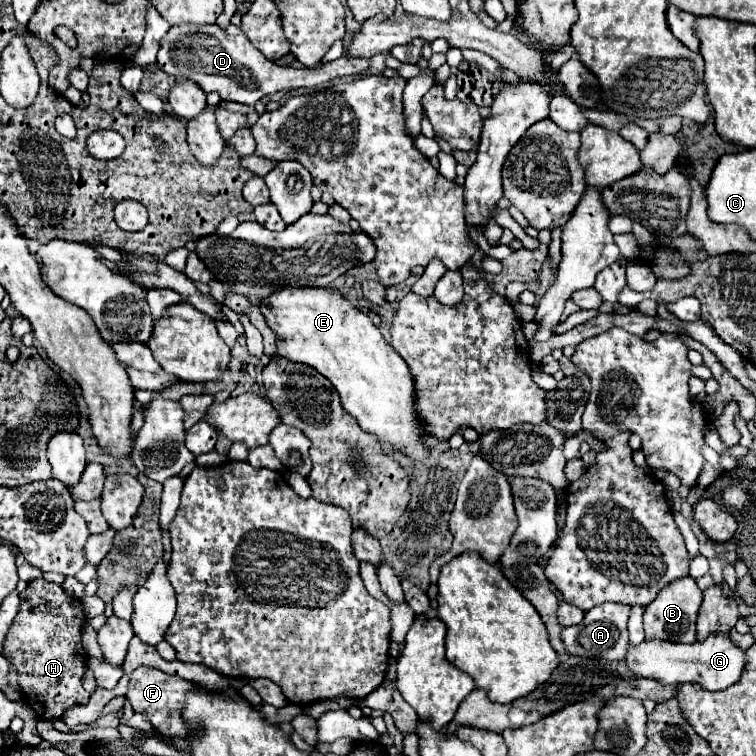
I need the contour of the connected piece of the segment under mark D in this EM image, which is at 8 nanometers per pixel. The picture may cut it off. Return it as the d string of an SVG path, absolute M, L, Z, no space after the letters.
M180 24L172 26L160 40L160 68L176 78L176 80L196 80L196 84L204 92L218 92L222 100L256 104L260 98L274 94L278 90L296 90L296 88L312 88L334 78L362 74L368 68L368 60L364 58L348 58L342 56L334 62L320 64L316 68L284 68L264 58L244 36L244 32L236 26L220 28L212 26L196 26L196 24Z

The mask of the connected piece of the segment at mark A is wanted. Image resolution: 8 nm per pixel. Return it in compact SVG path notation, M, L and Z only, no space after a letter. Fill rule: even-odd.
M598 604L584 614L584 620L576 626L568 626L562 630L562 640L566 646L566 654L572 656L596 656L602 660L622 660L628 648L628 622L630 606L626 604Z

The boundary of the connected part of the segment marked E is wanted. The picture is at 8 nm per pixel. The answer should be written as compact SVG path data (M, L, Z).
M282 288L274 290L266 298L260 300L260 312L266 324L276 334L276 354L306 364L326 376L332 386L338 390L344 410L358 420L358 424L374 434L378 440L386 440L396 444L404 454L414 460L424 460L428 450L422 444L422 424L414 412L414 380L406 362L394 352L390 344L382 338L380 330L372 324L372 320L352 306L338 290L330 288Z

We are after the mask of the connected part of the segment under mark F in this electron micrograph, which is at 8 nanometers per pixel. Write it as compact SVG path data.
M140 666L130 674L130 684L128 684L126 698L132 704L134 712L144 714L162 736L166 736L166 738L170 738L170 736L184 738L188 732L184 728L180 708L184 706L186 692L190 692L190 690L194 690L192 682L186 682L186 680L182 680L178 676L168 676L168 674L164 674L164 672L156 670L156 668Z

